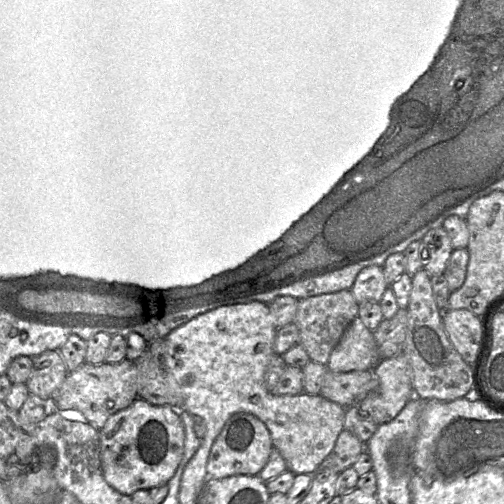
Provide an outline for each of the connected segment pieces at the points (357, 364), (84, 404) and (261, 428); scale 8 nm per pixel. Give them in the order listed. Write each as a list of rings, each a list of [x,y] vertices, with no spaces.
[[[359,317],[348,326],[331,352],[327,370],[333,373],[372,371],[380,362],[373,331]]]
[[[127,358],[117,363],[84,362],[75,370],[68,372],[62,386],[50,402],[50,407],[56,410],[78,410],[89,424],[99,430],[112,414],[128,407],[138,397],[137,377],[135,362]]]
[[[236,413],[216,438],[207,462],[208,478],[223,479],[235,475],[258,476],[267,464],[273,446],[266,425],[249,413]]]

